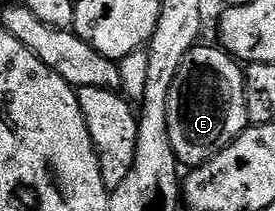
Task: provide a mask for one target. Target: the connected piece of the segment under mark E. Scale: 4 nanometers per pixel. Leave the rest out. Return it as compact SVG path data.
M198 45L179 65L179 77L175 77L175 85L171 85L169 108L167 109L167 125L171 137L171 149L175 149L178 164L192 169L215 157L227 145L234 143L250 126L245 100L245 72L242 64L234 59L228 51L220 46L204 47Z

